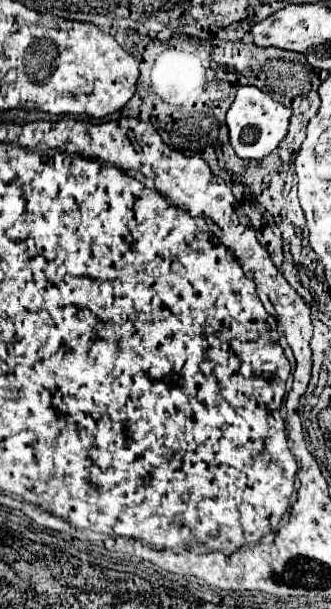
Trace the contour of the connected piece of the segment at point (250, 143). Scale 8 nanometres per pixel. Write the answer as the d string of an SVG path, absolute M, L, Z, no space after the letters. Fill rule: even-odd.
M253 85L239 87L235 101L227 111L227 127L229 127L231 147L235 149L235 153L241 159L263 159L263 157L267 157L271 151L277 149L281 139L287 135L289 117L291 117L291 109L277 103L269 93L253 87Z

